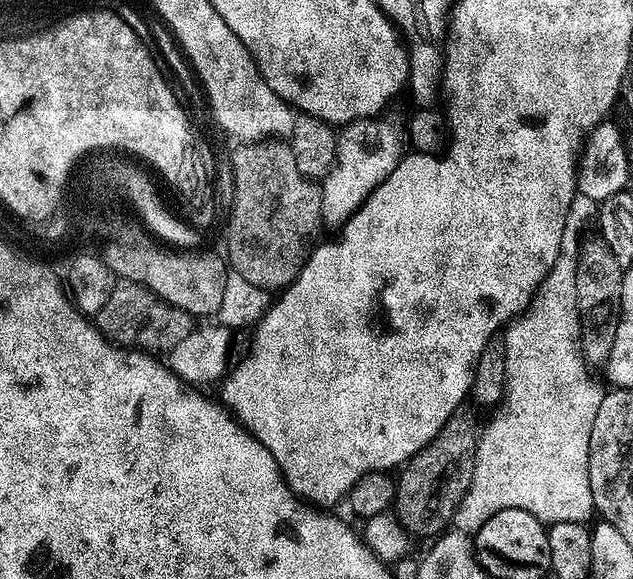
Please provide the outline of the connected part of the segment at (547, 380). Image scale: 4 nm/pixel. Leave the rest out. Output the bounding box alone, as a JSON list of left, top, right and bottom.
[454,243,604,534]

